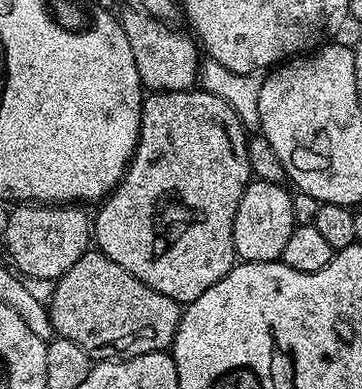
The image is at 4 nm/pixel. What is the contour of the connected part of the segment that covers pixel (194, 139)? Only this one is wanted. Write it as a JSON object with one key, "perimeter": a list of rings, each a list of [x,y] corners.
{"perimeter":[[[203,90],[190,92],[154,92],[143,97],[140,106],[140,137],[136,139],[136,153],[132,155],[132,161],[124,171],[124,177],[120,179],[113,192],[105,196],[100,208],[94,212],[94,244],[106,258],[118,262],[126,274],[134,274],[138,282],[150,286],[150,290],[158,290],[158,294],[166,294],[166,298],[174,298],[181,306],[187,306],[194,298],[206,294],[214,282],[218,282],[231,268],[235,268],[238,257],[234,250],[234,214],[238,210],[238,202],[242,202],[242,194],[246,186],[253,179],[250,170],[250,158],[248,157],[248,141],[244,124],[222,102],[222,98],[214,98],[214,94]]]}

